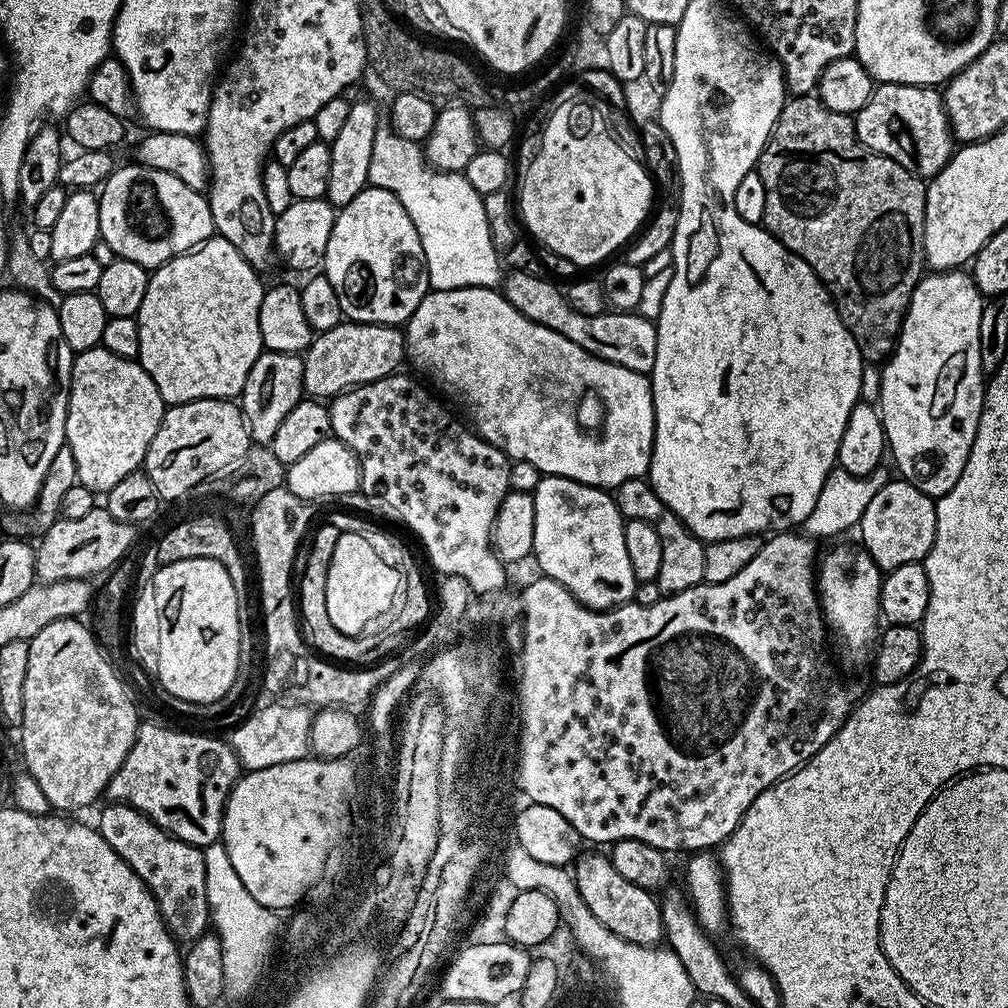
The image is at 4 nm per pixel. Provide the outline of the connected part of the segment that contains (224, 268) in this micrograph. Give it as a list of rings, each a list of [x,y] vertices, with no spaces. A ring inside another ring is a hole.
[[[219,234],[204,241],[199,248],[174,257],[149,275],[146,298],[142,298],[142,306],[135,315],[140,343],[138,362],[154,378],[154,386],[158,386],[165,405],[236,398],[244,391],[250,366],[254,366],[262,351],[258,314],[266,288],[256,276],[259,276],[257,269]]]

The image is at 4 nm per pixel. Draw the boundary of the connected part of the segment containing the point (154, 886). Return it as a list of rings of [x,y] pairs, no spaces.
[[[105,803],[105,808],[100,812],[100,824],[98,830],[106,842],[110,842],[110,850],[142,878],[142,882],[152,891],[158,910],[162,914],[164,924],[169,932],[180,942],[191,942],[203,936],[210,928],[210,913],[208,899],[206,898],[206,862],[204,861],[204,849],[195,848],[193,844],[182,842],[177,836],[172,836],[166,830],[162,830],[150,817],[142,814],[134,806]]]

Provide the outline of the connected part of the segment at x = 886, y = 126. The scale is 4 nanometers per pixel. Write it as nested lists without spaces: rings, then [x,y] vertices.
[[[877,83],[872,89],[872,97],[866,102],[866,106],[862,106],[860,112],[855,113],[856,133],[858,138],[870,150],[874,150],[878,154],[882,154],[886,158],[894,158],[894,162],[898,162],[902,166],[906,166],[906,170],[910,170],[915,176],[921,178],[931,178],[937,176],[942,170],[942,166],[946,166],[946,162],[951,158],[954,151],[954,137],[952,134],[952,125],[948,123],[948,112],[944,108],[944,97],[935,87],[921,86],[919,84],[882,84]]]

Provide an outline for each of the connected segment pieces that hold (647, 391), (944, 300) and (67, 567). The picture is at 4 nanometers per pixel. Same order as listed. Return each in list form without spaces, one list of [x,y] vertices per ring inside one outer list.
[[[451,288],[450,290],[430,290],[418,302],[418,310],[406,322],[403,329],[404,346],[407,359],[417,368],[415,371],[429,372],[440,384],[445,384],[452,392],[457,392],[468,407],[467,419],[476,435],[490,442],[498,450],[508,455],[509,461],[525,460],[534,462],[541,474],[546,476],[565,476],[583,484],[592,484],[596,488],[614,490],[622,482],[641,479],[652,464],[652,443],[656,437],[656,415],[652,405],[652,386],[649,377],[642,372],[626,370],[626,366],[606,362],[570,342],[570,338],[562,338],[554,330],[526,318],[496,288]]]
[[[953,270],[950,272],[932,272],[925,275],[920,283],[916,285],[914,294],[910,298],[908,312],[904,316],[904,325],[900,328],[900,335],[896,341],[896,349],[888,357],[883,365],[880,378],[880,399],[878,411],[880,420],[884,423],[884,439],[887,451],[890,453],[890,460],[896,463],[896,468],[901,477],[909,480],[918,490],[926,495],[939,498],[950,490],[954,490],[954,482],[962,478],[962,470],[966,466],[966,458],[970,458],[970,450],[974,446],[974,434],[978,434],[978,422],[984,405],[984,390],[986,387],[986,373],[982,370],[980,361],[980,323],[984,313],[985,297],[978,290],[978,286],[972,281],[971,275],[964,270]]]
[[[97,506],[83,518],[58,518],[39,537],[36,549],[36,580],[49,584],[59,580],[85,580],[107,573],[129,555],[137,529],[111,516],[107,507]]]

